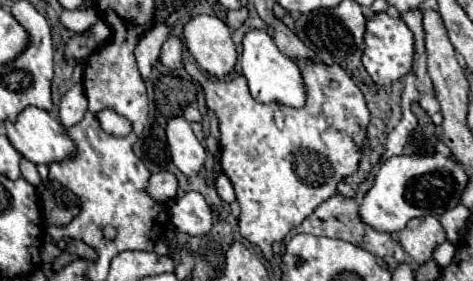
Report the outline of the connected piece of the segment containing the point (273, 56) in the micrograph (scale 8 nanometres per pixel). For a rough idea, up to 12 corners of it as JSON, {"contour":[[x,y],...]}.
{"contour":[[267,31],[245,35],[241,65],[255,101],[305,105],[299,65]]}

